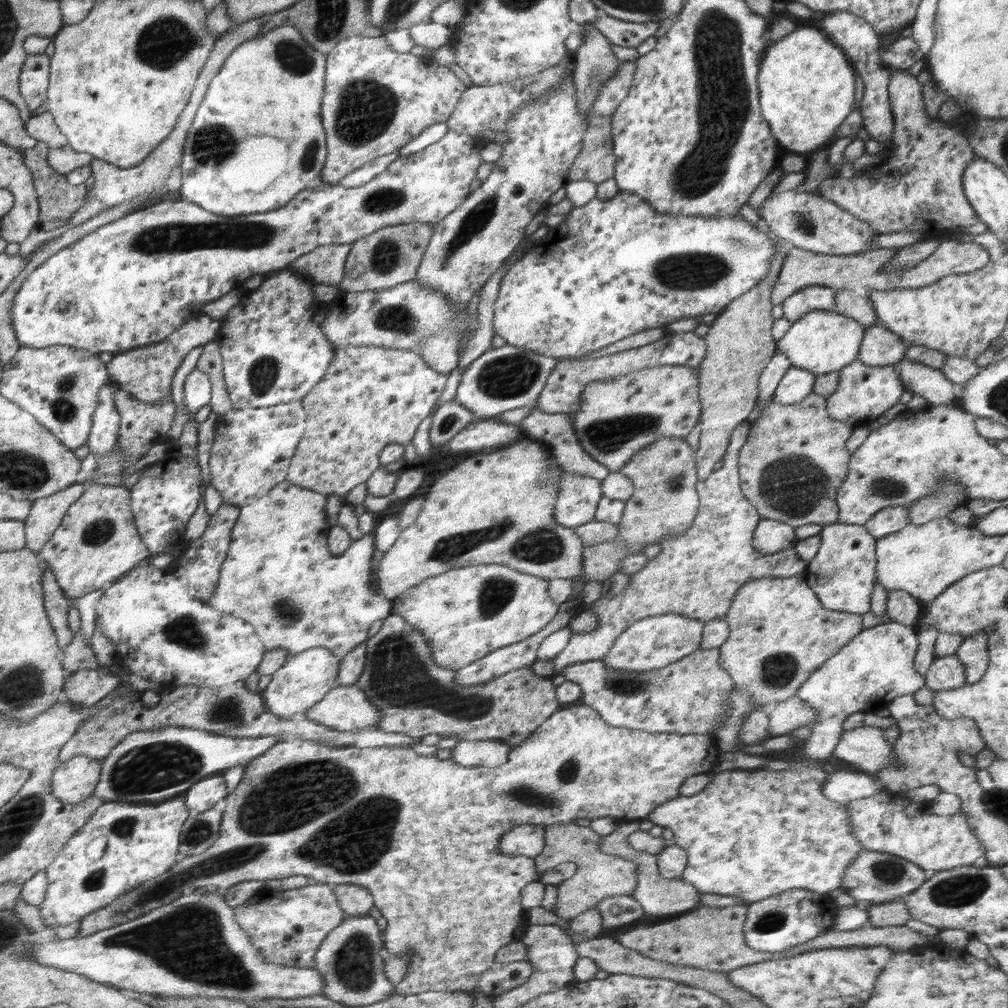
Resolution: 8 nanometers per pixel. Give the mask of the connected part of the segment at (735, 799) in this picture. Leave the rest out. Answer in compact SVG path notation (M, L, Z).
M889 621L872 628L862 629L860 634L854 635L836 654L830 656L823 662L810 676L802 683L800 690L796 692L796 697L800 701L804 701L809 704L812 708L817 710L817 720L815 724L810 724L812 733L808 737L797 745L794 753L792 754L792 761L788 761L791 766L785 768L785 770L772 770L768 767L756 768L754 770L744 769L730 769L728 771L722 771L715 775L712 782L705 786L699 793L693 794L692 796L679 796L673 798L672 801L668 801L658 808L653 810L648 817L641 818L639 821L650 820L656 824L656 826L668 827L673 832L673 838L675 845L679 846L687 852L687 865L682 873L682 878L693 884L700 893L709 894L720 894L722 896L734 896L734 898L742 899L746 905L754 902L759 902L762 899L772 897L776 894L792 890L793 888L805 888L818 894L830 894L833 890L841 888L842 877L844 876L845 870L854 862L859 852L863 850L863 846L860 841L854 836L853 830L850 826L850 813L846 805L842 803L834 802L824 796L822 787L824 781L827 779L827 773L819 768L819 764L825 761L826 758L832 756L834 747L838 744L842 733L846 730L842 729L842 723L850 714L854 712L878 712L879 710L888 708L890 702L894 698L902 697L905 695L912 695L914 692L923 688L925 684L925 678L918 674L913 667L913 660L919 645L917 639L917 629L911 626L900 624L899 622Z

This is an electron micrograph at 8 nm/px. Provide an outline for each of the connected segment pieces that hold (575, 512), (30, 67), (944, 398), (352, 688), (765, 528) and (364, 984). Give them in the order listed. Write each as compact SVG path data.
M562 471L562 483L558 487L558 501L555 504L555 519L565 527L574 528L593 521L597 506L604 497L601 482L584 477L584 474Z
M46 53L29 54L25 58L24 68L21 72L20 91L28 103L30 112L47 102L49 66L50 59Z
M906 358L898 362L895 367L905 390L913 395L922 396L930 406L949 404L960 407L957 386L948 380L941 370Z
M356 685L335 686L322 702L305 712L305 718L334 730L351 731L378 727L381 712Z
M760 518L753 534L754 549L764 557L786 550L797 541L793 526L769 518Z
M370 915L345 917L318 947L315 968L324 978L321 995L352 1007L364 1007L386 1000L395 992L395 983L386 978L385 960L380 956L383 947L382 931L377 920Z

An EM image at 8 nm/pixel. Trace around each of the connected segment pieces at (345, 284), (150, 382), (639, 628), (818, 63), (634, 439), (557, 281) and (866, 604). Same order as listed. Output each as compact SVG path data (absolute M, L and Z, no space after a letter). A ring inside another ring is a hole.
M428 223L388 225L376 233L352 243L346 259L344 276L338 288L342 292L359 293L368 290L389 289L412 281L417 276L426 244L429 244L432 228Z
M206 314L192 318L156 345L114 354L113 359L108 363L109 378L124 387L126 392L133 394L133 397L140 402L151 402L151 404L157 404L159 400L167 402L167 396L171 396L172 392L172 378L185 356L197 346L204 346L214 340L220 328L221 320Z
M672 613L634 621L633 625L625 628L625 632L615 638L613 647L606 656L601 658L601 661L609 668L620 670L633 670L634 672L658 670L667 664L678 662L698 649L704 623L704 621Z
M799 22L794 32L769 43L765 53L762 63L759 64L757 79L759 107L778 145L786 153L792 152L805 156L831 145L837 128L854 109L856 73L844 51L829 40L826 33L817 26L817 22Z
M662 365L586 385L581 405L570 416L580 447L596 462L616 471L660 437L684 440L700 422L700 401L696 370L686 365Z
M618 191L614 197L608 200L594 197L590 202L573 208L568 212L566 221L562 227L549 227L547 234L533 243L532 248L524 253L518 262L515 262L503 276L493 310L493 331L512 346L519 346L526 350L532 350L538 354L554 358L584 357L594 350L605 349L610 344L632 336L636 332L648 330L648 328L666 328L680 319L702 317L703 314L720 313L735 298L752 290L769 272L771 262L775 255L775 244L771 235L758 230L758 228L742 217L734 218L698 218L698 216L666 216L658 214L654 206L650 206L640 195L630 191Z
M836 522L823 525L820 531L821 545L818 554L808 563L805 579L808 586L819 597L819 601L828 610L838 610L847 613L864 614L871 610L871 596L876 577L876 543L877 540L867 530L865 525L847 525Z

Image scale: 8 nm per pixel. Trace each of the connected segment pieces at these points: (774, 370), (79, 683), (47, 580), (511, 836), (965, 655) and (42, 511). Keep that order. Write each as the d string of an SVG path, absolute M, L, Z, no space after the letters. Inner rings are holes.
M778 349L773 354L773 357L768 361L759 378L758 405L766 408L766 406L772 404L773 400L771 398L775 395L778 383L782 380L784 374L786 374L786 371L792 366L793 364L790 362L789 356L786 356L784 351Z
M84 668L71 673L63 691L64 700L70 704L80 703L84 707L96 705L108 697L120 684L120 678L97 670Z
M42 562L42 567L46 612L49 614L49 621L53 622L53 627L58 635L59 646L66 648L74 636L74 633L68 628L67 614L70 602L56 582L54 574L44 562Z
M521 824L507 832L499 842L499 849L510 856L534 858L544 848L545 826L540 824Z
M977 632L967 637L953 655L963 664L967 686L975 685L986 672L989 663L985 634Z
M76 484L50 497L32 501L29 515L23 520L25 548L34 553L40 551L59 528L68 508L85 490L85 484Z

